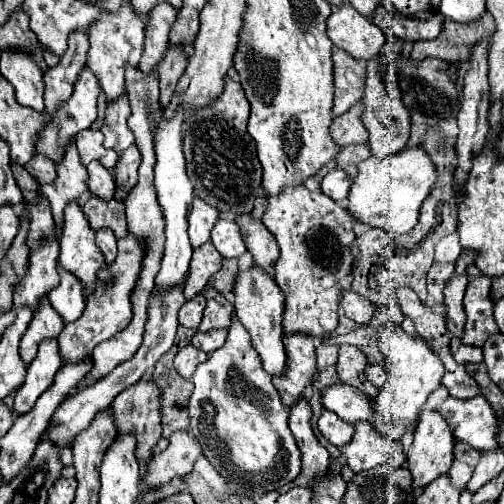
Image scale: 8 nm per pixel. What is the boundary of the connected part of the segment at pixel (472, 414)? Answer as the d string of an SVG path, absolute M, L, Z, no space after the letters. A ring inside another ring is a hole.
M477 395L471 401L449 397L437 411L445 415L457 439L483 453L499 449L499 443L495 439L501 429L501 417L485 399L485 395Z

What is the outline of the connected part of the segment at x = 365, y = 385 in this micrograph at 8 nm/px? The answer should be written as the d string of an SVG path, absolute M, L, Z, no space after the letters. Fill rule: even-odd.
M339 345L339 361L337 361L337 375L343 383L357 387L359 391L367 393L373 401L377 389L365 377L365 367L369 365L363 351L355 345Z

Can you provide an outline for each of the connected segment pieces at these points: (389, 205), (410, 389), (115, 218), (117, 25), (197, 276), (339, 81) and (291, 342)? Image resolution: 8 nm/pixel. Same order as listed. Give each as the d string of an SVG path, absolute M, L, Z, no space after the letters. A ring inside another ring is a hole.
M413 145L385 159L371 155L369 159L359 163L359 173L353 181L343 169L333 169L323 177L321 191L337 203L345 203L349 197L347 209L361 223L381 227L389 233L409 233L419 221L419 209L433 191L437 175L437 167L431 161L429 153L421 145Z
M397 325L379 327L379 347L385 355L385 371L389 379L375 399L375 409L379 411L379 417L373 419L371 425L377 433L401 441L407 433L415 431L419 411L423 409L427 397L441 387L441 377L445 369L441 367L441 361L425 339L415 339Z
M91 195L83 205L83 213L93 229L109 227L109 229L113 229L117 239L127 235L127 219L125 219L123 203L117 203L115 199L105 201L97 195Z
M129 3L121 5L117 15L101 15L99 23L89 29L89 67L99 79L101 91L105 93L107 101L113 103L125 93L125 65L139 67L143 57L143 39L145 39L145 23L143 19L131 9Z
M205 243L201 247L197 247L193 251L193 263L191 263L191 273L189 273L189 279L185 283L185 289L183 289L183 295L185 299L191 299L193 295L201 293L203 287L207 285L209 277L215 275L219 269L221 269L221 263L223 263L223 257L221 253L213 247L213 243Z
M335 49L333 51L335 65L335 115L343 115L349 111L365 91L365 75L367 69L361 61L351 57L349 53Z
M285 335L283 343L289 367L285 377L273 377L273 383L279 389L283 405L293 407L293 403L303 399L305 387L313 385L313 381L317 379L317 355L313 339L309 339L307 335Z

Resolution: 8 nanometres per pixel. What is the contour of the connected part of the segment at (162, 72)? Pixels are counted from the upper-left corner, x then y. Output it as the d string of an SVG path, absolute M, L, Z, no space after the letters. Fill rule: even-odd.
M171 47L165 55L165 61L159 63L157 75L159 75L159 87L161 87L161 105L167 107L171 97L175 95L177 83L187 67L187 51Z

